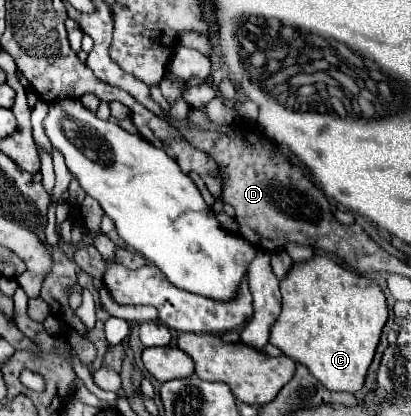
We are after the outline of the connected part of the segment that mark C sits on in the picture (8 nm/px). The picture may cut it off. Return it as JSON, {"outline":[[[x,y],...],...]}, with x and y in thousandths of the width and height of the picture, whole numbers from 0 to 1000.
{"outline":[[[769,613],[749,632],[715,637],[696,661],[696,671],[681,675],[681,700],[686,700],[686,752],[662,786],[657,825],[672,829],[691,853],[745,877],[749,892],[798,940],[842,940],[842,945],[881,940],[895,882],[925,820],[929,786],[944,767],[944,738],[929,695],[905,671],[881,666],[852,651],[847,642],[832,642],[798,618]]]}

